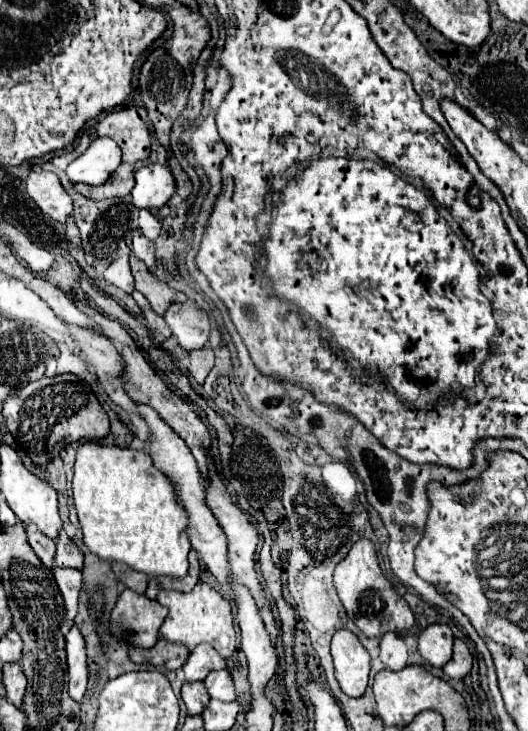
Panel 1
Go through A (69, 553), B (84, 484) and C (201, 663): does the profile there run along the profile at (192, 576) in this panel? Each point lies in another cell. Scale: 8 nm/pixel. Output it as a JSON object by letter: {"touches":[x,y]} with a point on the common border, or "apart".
{"A":"apart","B":{"touches":[185,573]},"C":"apart"}

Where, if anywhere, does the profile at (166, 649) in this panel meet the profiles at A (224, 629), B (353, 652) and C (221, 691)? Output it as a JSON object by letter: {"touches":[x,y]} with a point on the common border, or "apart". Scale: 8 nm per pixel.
{"A":{"touches":[175,642]},"B":"apart","C":"apart"}

